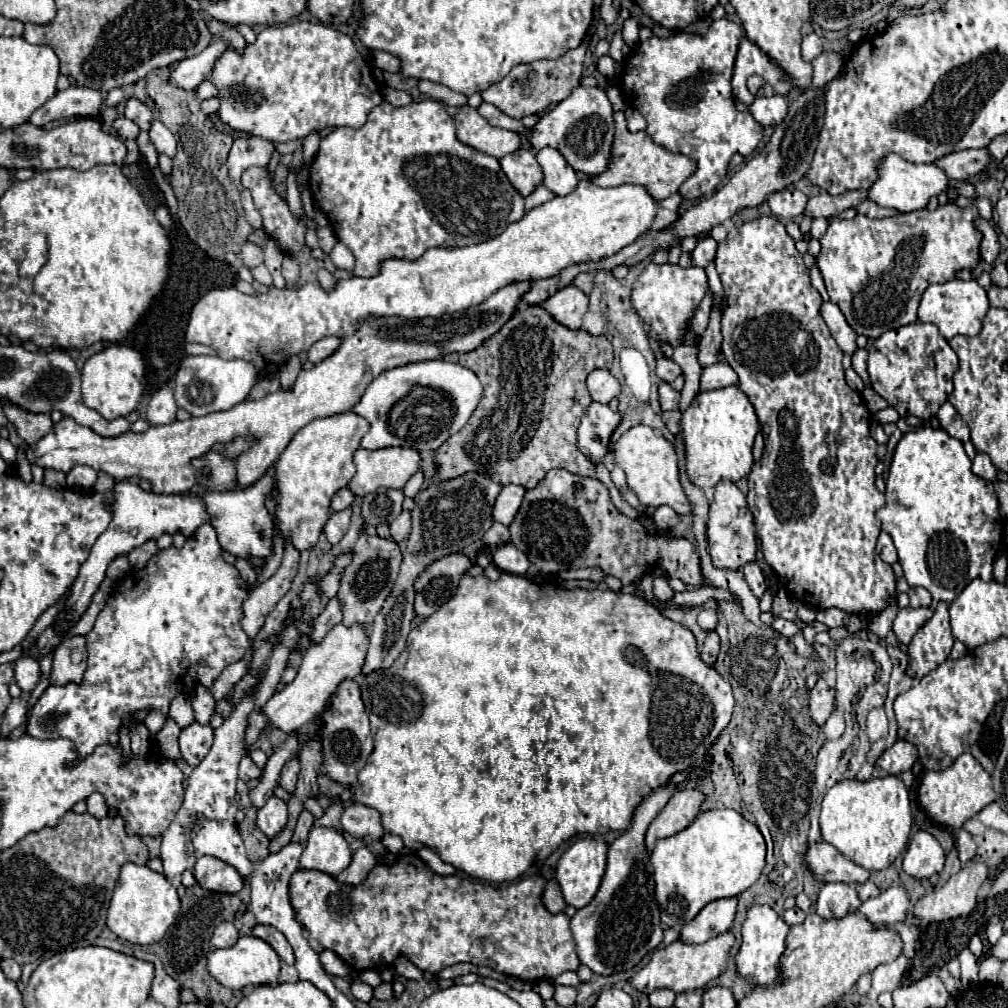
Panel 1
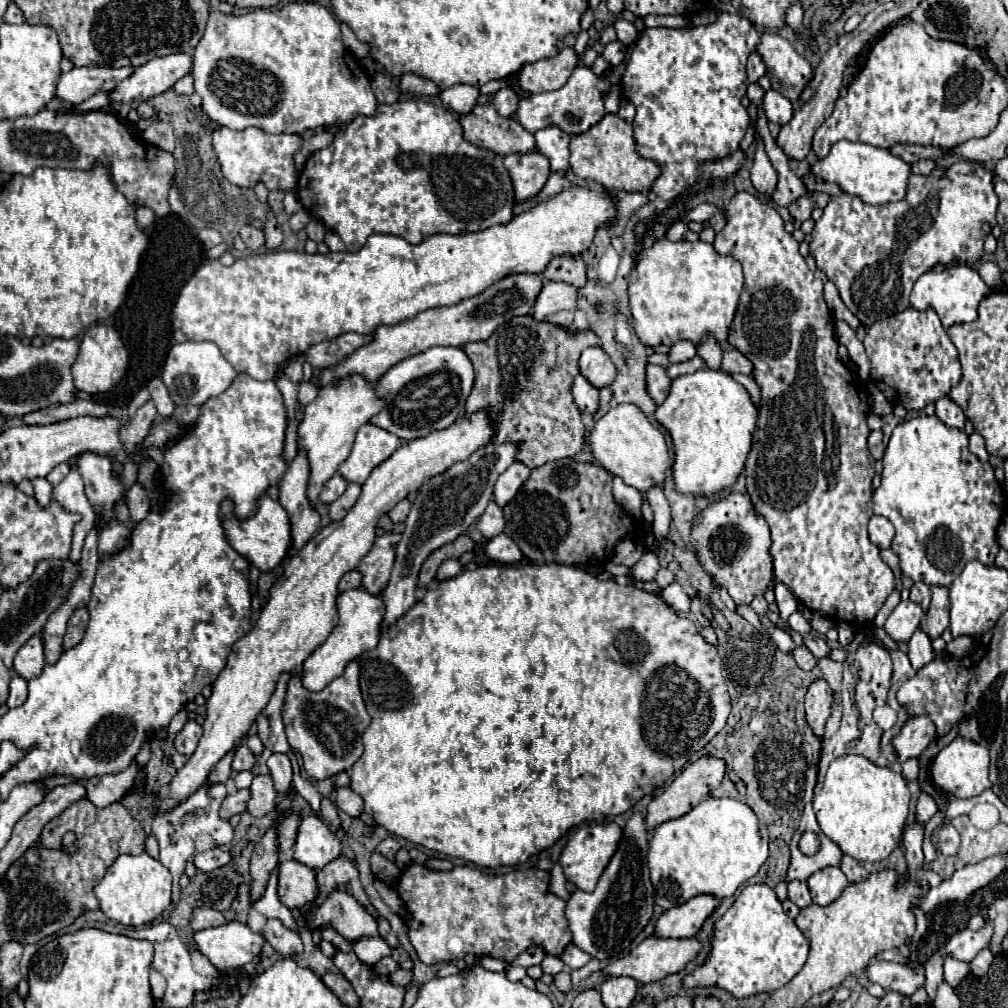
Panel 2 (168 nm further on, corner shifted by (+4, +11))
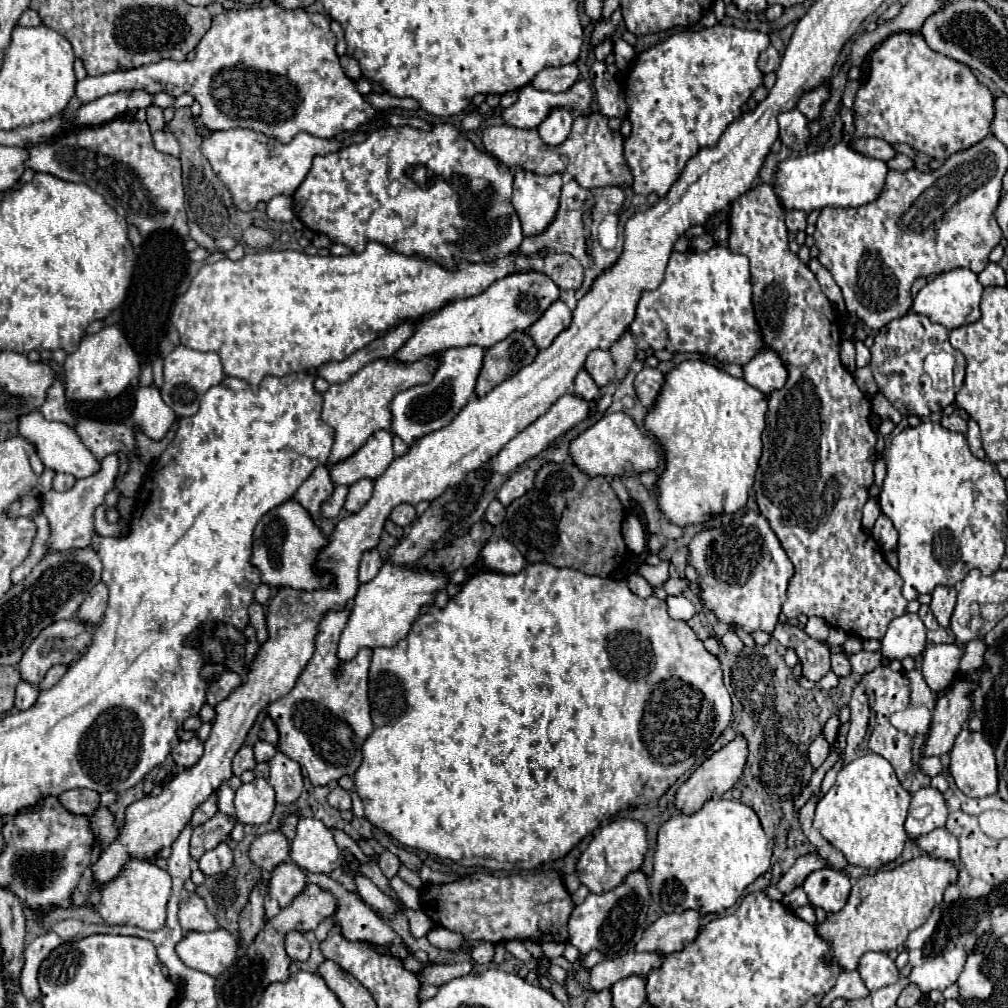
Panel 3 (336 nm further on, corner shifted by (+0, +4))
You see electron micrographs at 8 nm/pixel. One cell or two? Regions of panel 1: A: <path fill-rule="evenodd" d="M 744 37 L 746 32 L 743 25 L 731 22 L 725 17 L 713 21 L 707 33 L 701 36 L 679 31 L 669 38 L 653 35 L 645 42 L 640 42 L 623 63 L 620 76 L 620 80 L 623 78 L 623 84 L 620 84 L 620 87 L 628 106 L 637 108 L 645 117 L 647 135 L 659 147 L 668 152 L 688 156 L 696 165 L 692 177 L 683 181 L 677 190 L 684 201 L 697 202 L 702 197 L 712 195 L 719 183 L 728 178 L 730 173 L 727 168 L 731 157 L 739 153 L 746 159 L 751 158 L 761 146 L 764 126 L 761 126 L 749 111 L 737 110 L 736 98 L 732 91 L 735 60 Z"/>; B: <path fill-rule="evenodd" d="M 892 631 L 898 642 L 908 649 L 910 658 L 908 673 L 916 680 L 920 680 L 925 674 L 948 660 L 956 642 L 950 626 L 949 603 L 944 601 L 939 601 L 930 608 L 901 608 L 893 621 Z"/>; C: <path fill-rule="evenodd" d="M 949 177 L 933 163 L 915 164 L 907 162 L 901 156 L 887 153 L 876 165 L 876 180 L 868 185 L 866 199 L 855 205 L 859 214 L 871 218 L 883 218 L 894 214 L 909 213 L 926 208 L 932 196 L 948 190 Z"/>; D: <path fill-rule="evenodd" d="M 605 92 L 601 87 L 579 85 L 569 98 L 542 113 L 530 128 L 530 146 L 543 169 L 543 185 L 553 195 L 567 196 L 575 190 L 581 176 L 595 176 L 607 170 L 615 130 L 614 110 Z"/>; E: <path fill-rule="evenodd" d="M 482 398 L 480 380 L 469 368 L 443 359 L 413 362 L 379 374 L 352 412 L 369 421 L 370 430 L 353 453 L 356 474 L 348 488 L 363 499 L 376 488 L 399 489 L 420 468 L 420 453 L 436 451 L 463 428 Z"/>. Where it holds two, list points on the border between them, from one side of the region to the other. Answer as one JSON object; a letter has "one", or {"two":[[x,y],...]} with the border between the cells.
{"A":"one","B":{"two":[[934,604],[934,610],[930,618],[912,636],[906,647]]},"C":{"two":[[866,199],[870,199],[877,206],[891,207],[899,213]]},"D":{"two":[[535,152],[546,145],[554,147],[580,176]]},"E":{"two":[[360,447],[376,449],[378,447],[402,446],[412,447],[418,452]]}}

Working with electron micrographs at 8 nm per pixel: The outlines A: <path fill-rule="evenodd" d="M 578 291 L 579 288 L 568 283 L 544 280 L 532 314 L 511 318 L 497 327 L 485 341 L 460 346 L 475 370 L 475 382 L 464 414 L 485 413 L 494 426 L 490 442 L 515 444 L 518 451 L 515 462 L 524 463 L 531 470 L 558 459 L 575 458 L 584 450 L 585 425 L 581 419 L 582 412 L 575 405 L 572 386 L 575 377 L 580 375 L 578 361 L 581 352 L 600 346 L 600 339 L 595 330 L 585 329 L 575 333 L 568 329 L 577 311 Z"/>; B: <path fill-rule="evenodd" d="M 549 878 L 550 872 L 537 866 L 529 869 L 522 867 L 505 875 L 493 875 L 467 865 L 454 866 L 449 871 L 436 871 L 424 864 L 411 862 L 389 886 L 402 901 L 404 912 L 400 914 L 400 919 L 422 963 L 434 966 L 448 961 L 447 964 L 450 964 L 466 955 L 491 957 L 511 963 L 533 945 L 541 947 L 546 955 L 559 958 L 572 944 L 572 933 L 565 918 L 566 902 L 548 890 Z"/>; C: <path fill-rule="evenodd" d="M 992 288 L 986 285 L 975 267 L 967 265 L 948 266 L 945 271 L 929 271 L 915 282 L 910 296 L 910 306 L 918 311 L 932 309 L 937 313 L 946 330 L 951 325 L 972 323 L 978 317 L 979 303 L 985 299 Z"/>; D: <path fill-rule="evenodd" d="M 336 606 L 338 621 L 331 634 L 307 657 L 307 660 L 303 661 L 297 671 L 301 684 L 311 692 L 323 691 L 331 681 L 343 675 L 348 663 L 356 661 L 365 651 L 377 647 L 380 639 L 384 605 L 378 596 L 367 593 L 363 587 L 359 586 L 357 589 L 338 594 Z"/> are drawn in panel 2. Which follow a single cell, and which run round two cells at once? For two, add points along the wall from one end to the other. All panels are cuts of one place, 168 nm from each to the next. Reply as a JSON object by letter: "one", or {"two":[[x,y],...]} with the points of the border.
{"A":{"two":[[531,314],[539,320],[547,320],[567,328]]},"B":"one","C":"one","D":"one"}

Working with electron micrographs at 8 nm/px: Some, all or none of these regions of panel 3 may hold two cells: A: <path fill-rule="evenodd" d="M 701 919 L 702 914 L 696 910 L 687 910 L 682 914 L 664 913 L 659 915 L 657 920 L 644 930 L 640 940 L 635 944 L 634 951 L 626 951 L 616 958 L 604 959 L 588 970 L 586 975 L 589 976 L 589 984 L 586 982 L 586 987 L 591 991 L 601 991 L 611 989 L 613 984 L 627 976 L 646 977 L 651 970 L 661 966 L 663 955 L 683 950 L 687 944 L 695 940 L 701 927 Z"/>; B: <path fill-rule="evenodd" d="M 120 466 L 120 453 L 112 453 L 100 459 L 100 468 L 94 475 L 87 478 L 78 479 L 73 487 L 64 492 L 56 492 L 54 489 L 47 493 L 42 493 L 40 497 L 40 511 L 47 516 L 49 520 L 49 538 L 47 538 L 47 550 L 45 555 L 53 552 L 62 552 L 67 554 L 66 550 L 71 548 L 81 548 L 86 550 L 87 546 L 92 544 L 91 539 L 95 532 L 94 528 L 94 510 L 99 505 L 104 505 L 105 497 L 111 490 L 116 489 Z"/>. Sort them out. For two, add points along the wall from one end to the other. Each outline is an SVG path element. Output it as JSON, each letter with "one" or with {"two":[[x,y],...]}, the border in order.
{"A":{"two":[[633,951],[653,951],[662,955]]},"B":"one"}

